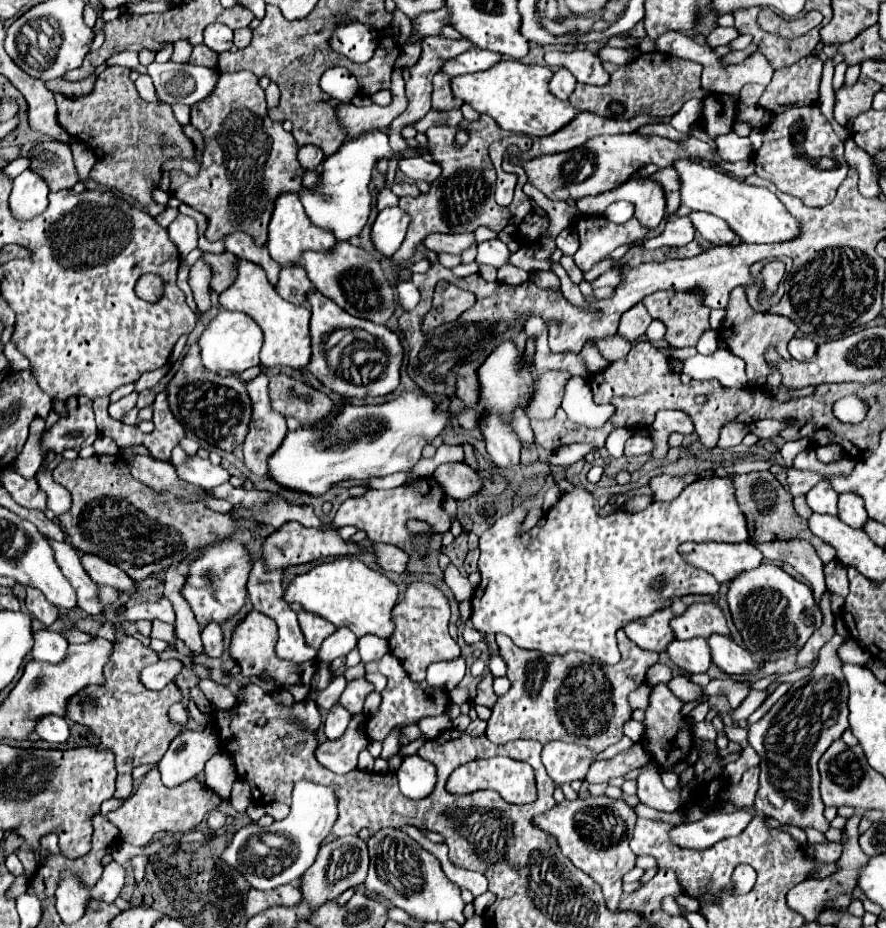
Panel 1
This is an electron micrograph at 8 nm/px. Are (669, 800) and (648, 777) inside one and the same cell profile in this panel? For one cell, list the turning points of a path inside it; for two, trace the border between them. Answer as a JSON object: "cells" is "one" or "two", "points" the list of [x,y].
{"cells":"one","points":[[657,790]]}

